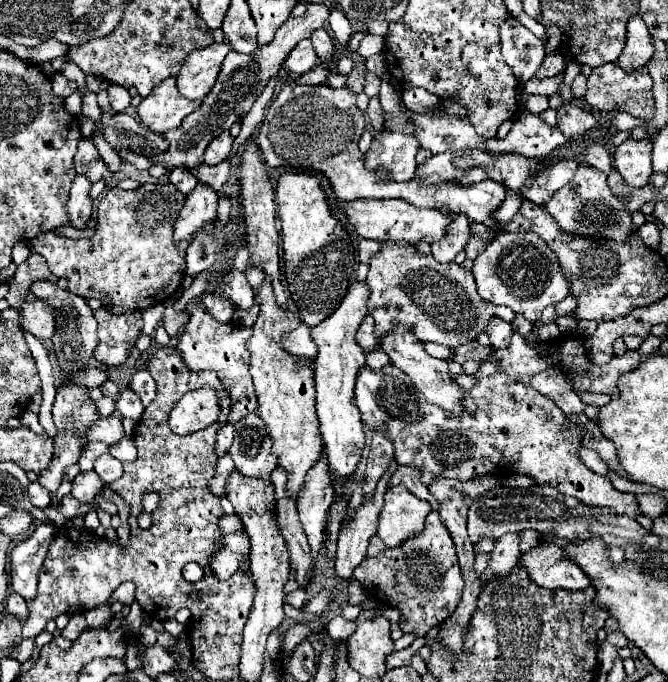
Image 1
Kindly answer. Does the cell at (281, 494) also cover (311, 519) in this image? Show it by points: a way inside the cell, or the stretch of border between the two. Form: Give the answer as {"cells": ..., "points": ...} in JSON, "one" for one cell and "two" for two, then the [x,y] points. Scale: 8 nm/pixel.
{"cells":"two","points":[[297,499],[297,511],[301,522],[301,527],[304,529],[305,537],[309,544],[310,555],[312,557],[313,563],[315,564]]}

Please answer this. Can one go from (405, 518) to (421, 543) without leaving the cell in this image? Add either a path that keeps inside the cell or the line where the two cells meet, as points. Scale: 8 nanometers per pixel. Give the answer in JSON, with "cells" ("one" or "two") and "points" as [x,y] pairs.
{"cells":"two","points":[[392,548],[399,546],[405,539],[420,533],[421,529],[424,529],[426,516],[433,510]]}

